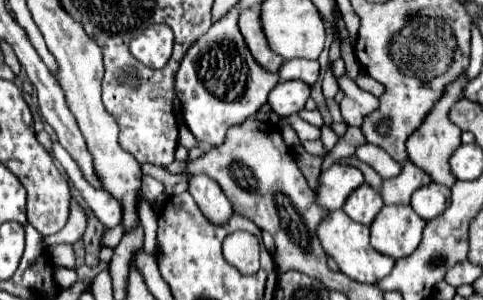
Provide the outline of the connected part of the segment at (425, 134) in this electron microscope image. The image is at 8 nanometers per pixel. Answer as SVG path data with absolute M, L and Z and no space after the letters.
M463 72L457 80L453 80L445 90L443 90L443 98L439 98L437 102L435 102L435 106L431 108L431 112L425 116L425 120L423 120L423 124L409 136L409 140L407 140L407 152L409 152L409 160L413 162L413 164L417 164L419 168L423 168L423 170L427 170L427 174L431 174L431 178L433 178L433 182L437 182L437 184L443 184L443 186L453 186L453 182L455 182L455 176L451 174L451 170L449 170L449 166L447 166L447 158L451 156L451 152L455 150L455 148L459 148L459 144L461 144L461 130L459 130L459 126L455 126L451 120L449 120L449 110L451 110L451 106L457 102L457 100L461 100L463 98L463 90L465 90L465 86L467 86L467 74Z

